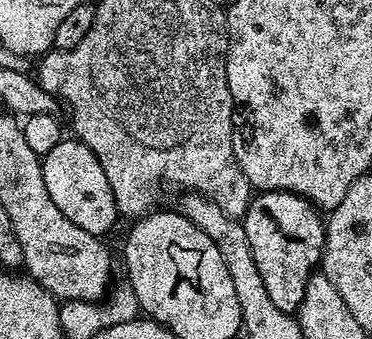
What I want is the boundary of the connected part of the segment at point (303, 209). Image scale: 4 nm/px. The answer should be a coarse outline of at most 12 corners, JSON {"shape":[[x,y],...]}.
{"shape":[[294,192],[250,199],[243,223],[267,295],[296,313],[325,250]]}

